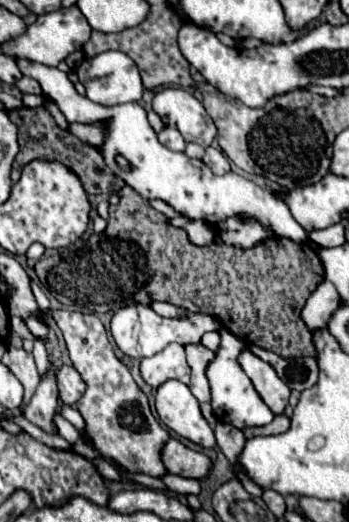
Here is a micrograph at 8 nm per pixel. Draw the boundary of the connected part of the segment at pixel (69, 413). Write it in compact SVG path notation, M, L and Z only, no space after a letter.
M62 405L60 407L60 415L64 417L64 419L68 419L80 433L84 431L84 421L82 421L82 415L74 409L74 407L70 407L70 405Z

